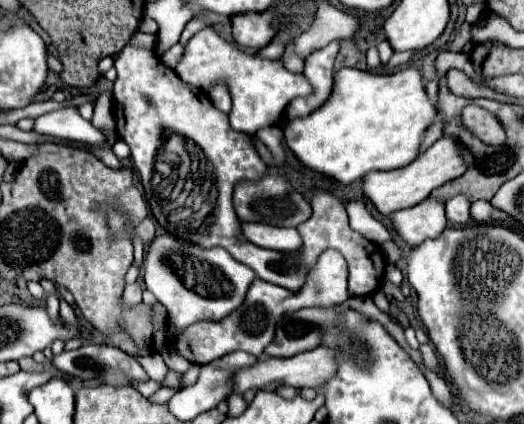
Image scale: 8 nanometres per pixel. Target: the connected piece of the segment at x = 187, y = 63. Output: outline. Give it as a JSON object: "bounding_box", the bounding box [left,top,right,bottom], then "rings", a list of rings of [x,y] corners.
{"bounding_box":[174,28,312,134],"rings":[[[204,28],[188,40],[188,44],[184,46],[182,60],[174,70],[183,82],[204,92],[217,82],[226,84],[232,96],[232,110],[228,114],[230,126],[238,132],[248,132],[248,134],[254,134],[260,128],[278,124],[286,112],[286,106],[294,98],[312,94],[310,82],[306,80],[306,76],[288,72],[280,64],[280,60],[268,60],[268,58],[260,58],[238,50],[236,46],[220,38],[212,28]]]}

